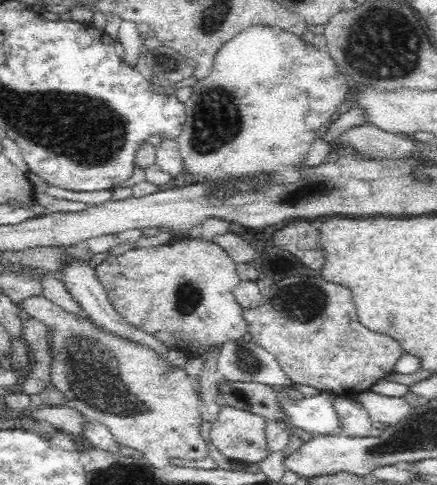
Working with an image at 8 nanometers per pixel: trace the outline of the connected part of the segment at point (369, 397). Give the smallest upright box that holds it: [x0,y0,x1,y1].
[358,390,412,427]

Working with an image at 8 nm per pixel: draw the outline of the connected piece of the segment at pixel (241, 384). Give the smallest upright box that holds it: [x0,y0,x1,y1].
[216,380,284,421]

